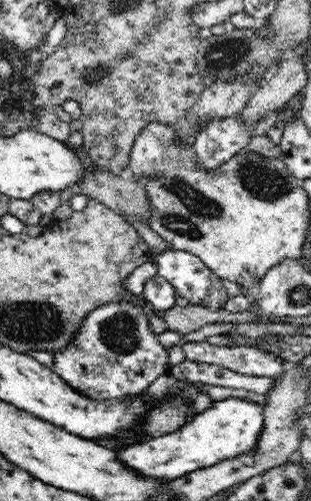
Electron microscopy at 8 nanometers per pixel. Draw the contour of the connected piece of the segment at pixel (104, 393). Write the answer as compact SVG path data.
M108 303L95 308L83 320L79 334L64 350L53 353L51 369L75 388L78 392L94 399L116 400L120 396L136 396L169 369L168 347L158 341L157 334L150 329L148 309L132 303Z

